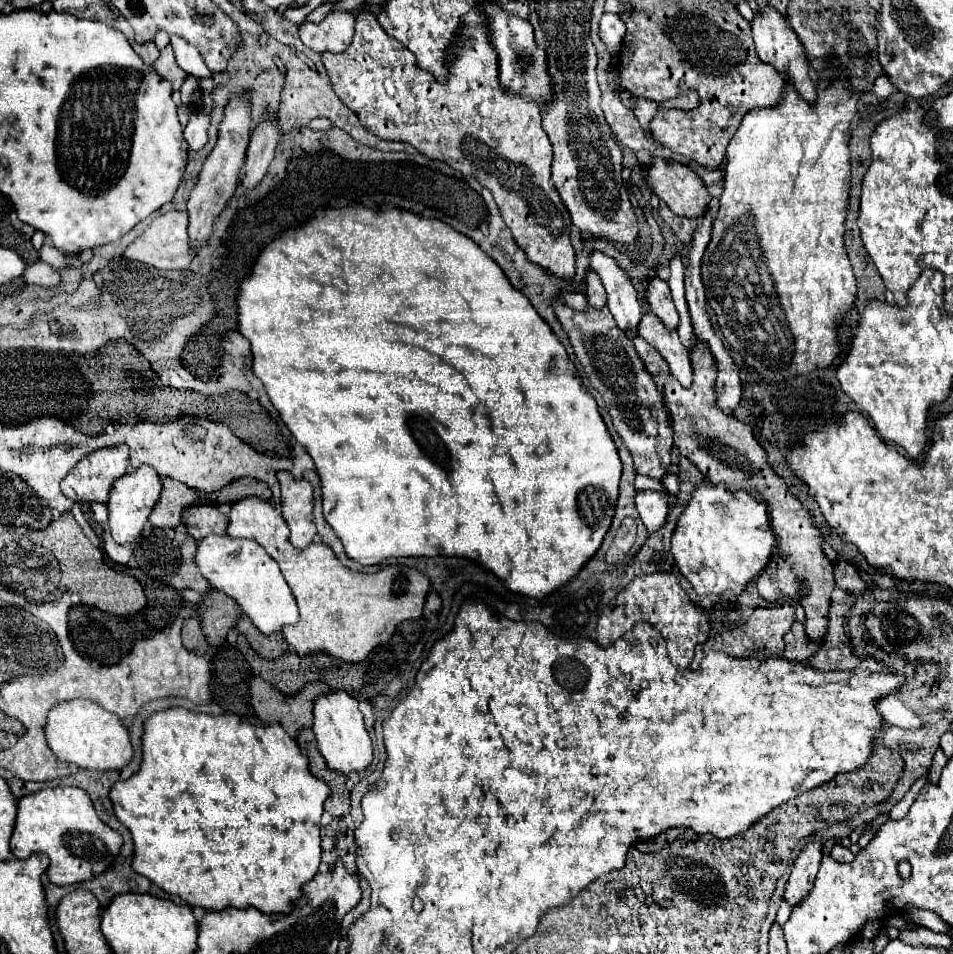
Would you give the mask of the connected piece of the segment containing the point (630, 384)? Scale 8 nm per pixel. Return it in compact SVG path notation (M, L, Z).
M555 299L553 311L573 345L589 385L603 397L615 431L631 451L635 471L653 479L661 479L671 465L669 451L673 445L673 429L653 375L645 369L645 363L641 361L633 341L623 329L617 327L607 305L601 309L589 305L587 311L575 311L573 307Z

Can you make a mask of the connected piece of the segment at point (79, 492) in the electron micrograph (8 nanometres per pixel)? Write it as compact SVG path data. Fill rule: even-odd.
M103 447L83 457L63 479L61 490L73 501L105 503L113 481L127 471L129 447Z

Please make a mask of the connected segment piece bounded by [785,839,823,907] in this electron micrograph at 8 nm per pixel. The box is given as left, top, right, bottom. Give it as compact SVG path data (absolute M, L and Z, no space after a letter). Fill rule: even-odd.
M817 839L809 841L797 855L791 869L791 877L785 887L785 899L791 907L797 905L797 901L801 901L801 897L805 897L805 893L809 893L809 889L813 887L821 857L823 857L823 843Z

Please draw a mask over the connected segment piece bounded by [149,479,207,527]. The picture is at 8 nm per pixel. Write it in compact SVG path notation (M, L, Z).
M165 479L161 495L151 509L149 521L155 527L177 527L181 523L181 509L203 501L207 499L201 499L197 489L191 489L175 479Z

